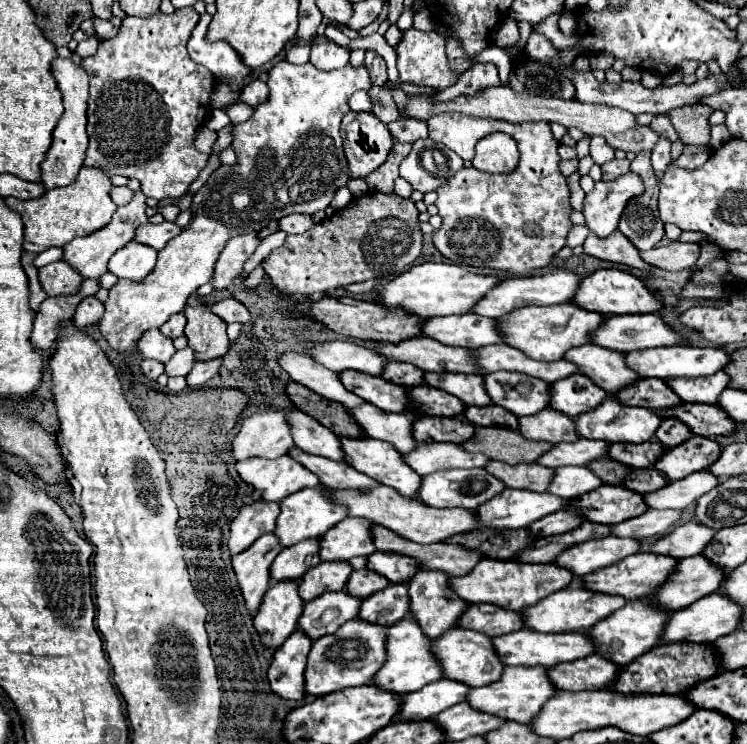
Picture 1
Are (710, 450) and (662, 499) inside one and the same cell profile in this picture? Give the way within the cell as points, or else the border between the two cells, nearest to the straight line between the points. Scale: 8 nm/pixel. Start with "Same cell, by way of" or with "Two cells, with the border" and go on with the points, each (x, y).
Two cells, with the border (669, 482), (677, 481), (678, 479), (687, 477), (688, 475), (691, 475), (692, 473), (697, 473), (701, 470), (708, 470)

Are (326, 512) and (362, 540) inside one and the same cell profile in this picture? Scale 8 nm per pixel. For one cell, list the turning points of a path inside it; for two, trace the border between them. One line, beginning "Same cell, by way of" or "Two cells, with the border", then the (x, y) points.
Two cells, with the border (319, 538), (322, 538), (324, 533), (327, 533), (334, 525), (343, 521), (347, 516)

